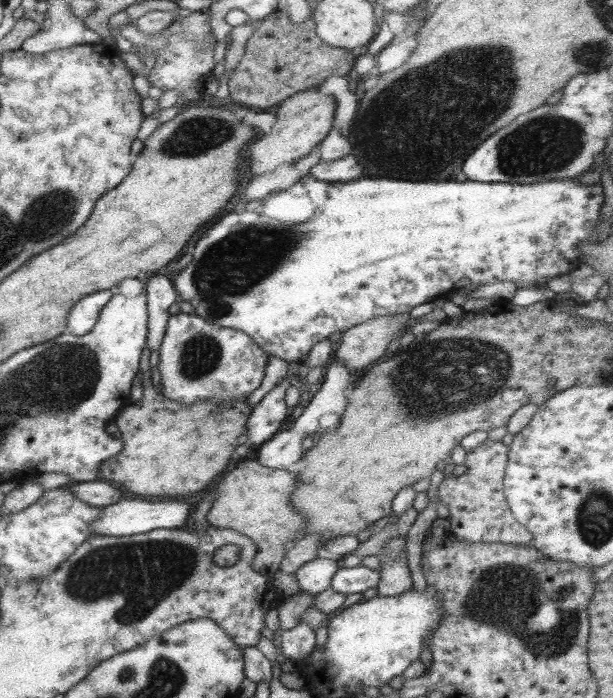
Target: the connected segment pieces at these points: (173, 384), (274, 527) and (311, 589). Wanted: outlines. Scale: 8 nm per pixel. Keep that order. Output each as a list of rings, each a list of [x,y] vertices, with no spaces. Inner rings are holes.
[[[180,312],[170,315],[167,321],[162,344],[158,349],[158,358],[156,368],[159,371],[160,394],[179,404],[195,404],[199,400],[217,403],[221,400],[237,400],[241,396],[247,397],[261,384],[268,356],[247,335],[243,334],[243,331],[221,328],[215,324],[209,324],[195,314]]]
[[[244,460],[224,473],[213,488],[213,501],[206,520],[213,528],[239,532],[255,545],[250,568],[255,573],[271,575],[278,570],[287,547],[299,539],[303,529],[303,516],[291,506],[291,493],[297,487],[297,476],[286,470],[265,468],[257,461]]]
[[[326,555],[305,562],[294,573],[299,591],[311,595],[323,592],[329,587],[331,578],[341,566],[340,559],[329,558]]]

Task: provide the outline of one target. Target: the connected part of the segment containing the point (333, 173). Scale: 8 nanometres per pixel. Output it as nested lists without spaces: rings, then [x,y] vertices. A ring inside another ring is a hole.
[[[350,154],[339,158],[339,160],[331,160],[331,162],[318,162],[311,166],[308,174],[315,180],[323,182],[349,182],[349,180],[357,180],[359,176],[363,176],[361,166],[355,162],[355,157]]]

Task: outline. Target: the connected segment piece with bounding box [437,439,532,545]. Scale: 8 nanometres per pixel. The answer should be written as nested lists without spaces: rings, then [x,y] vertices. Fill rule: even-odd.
[[[485,439],[465,453],[465,473],[459,477],[446,476],[439,483],[437,495],[447,506],[449,533],[473,544],[495,542],[511,545],[530,545],[531,533],[523,528],[506,506],[502,482],[507,464],[508,446],[501,441]]]

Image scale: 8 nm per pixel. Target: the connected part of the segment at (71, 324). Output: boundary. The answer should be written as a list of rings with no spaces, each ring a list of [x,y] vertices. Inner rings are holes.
[[[100,290],[79,299],[67,315],[66,327],[64,332],[73,336],[84,336],[97,322],[99,311],[107,304],[112,292]]]

